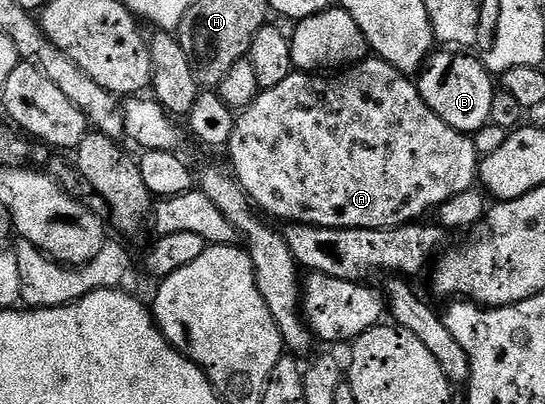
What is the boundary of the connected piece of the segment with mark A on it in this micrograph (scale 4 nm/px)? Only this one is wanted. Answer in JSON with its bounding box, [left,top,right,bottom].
[227,57,479,229]

